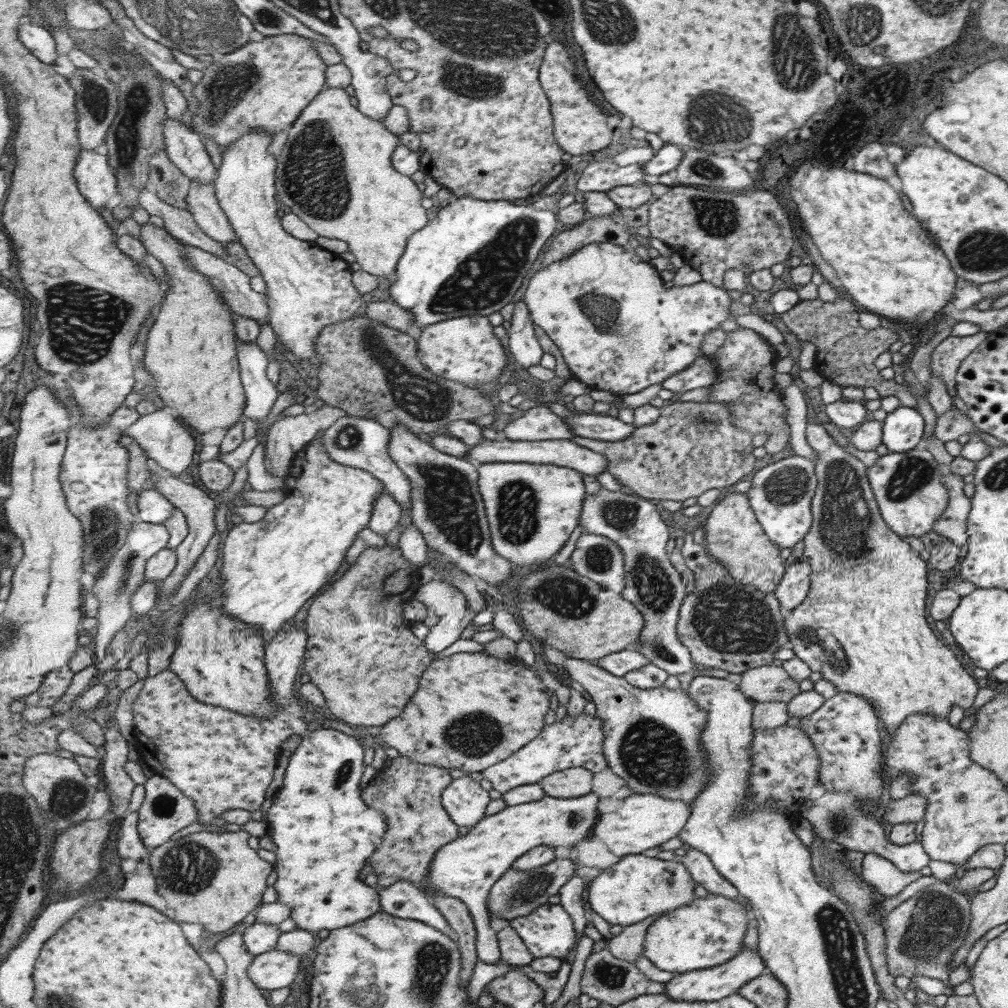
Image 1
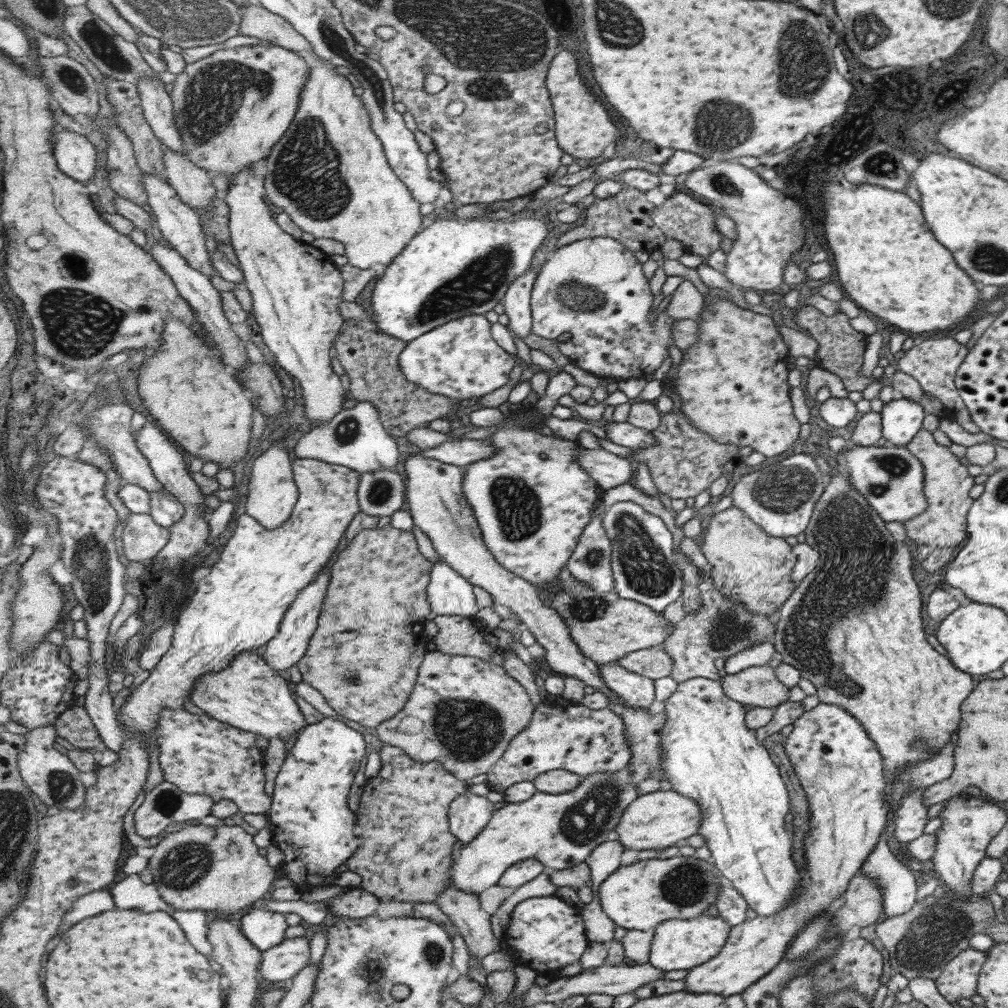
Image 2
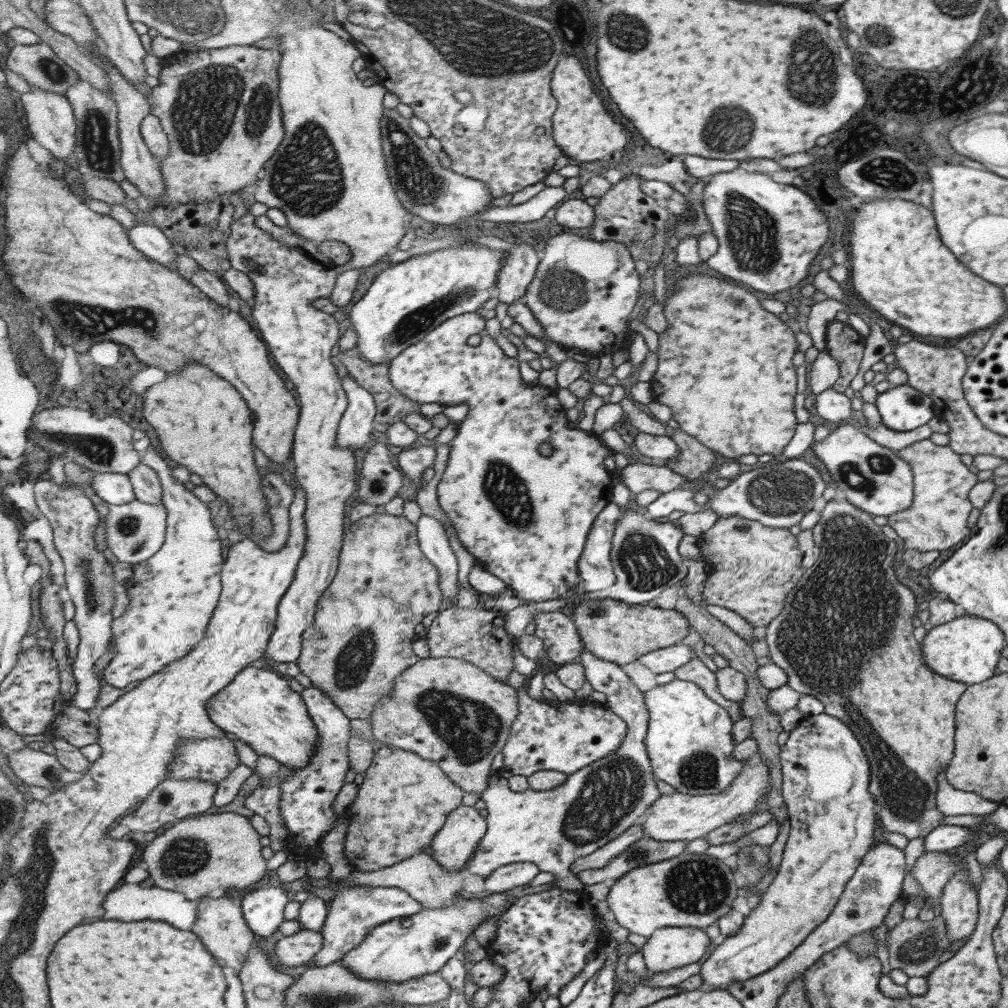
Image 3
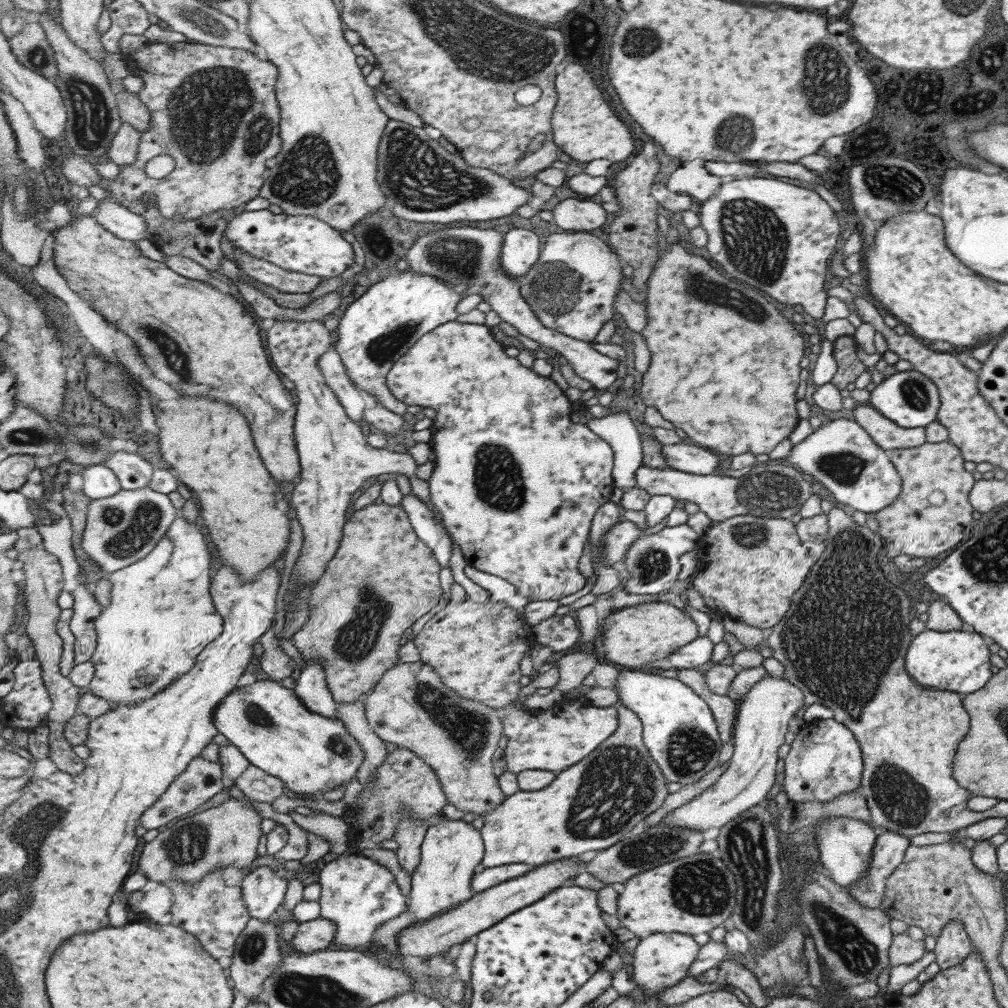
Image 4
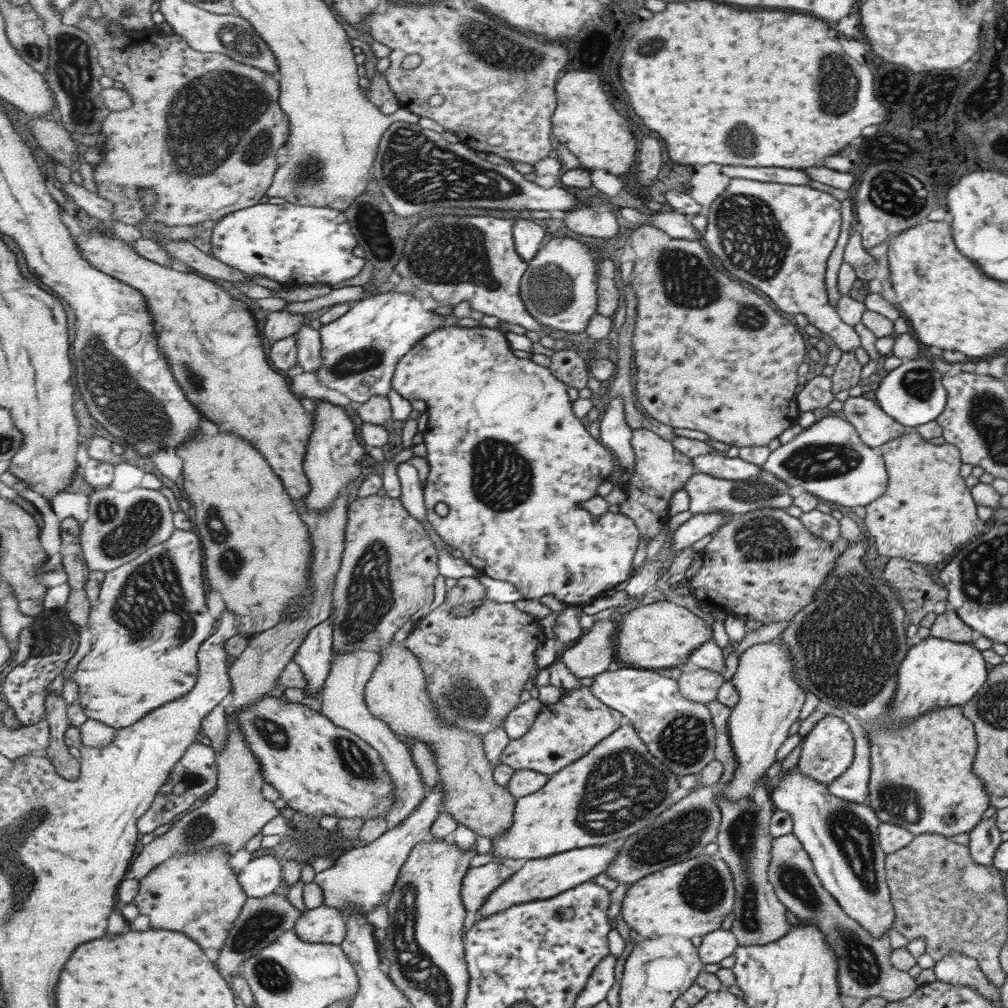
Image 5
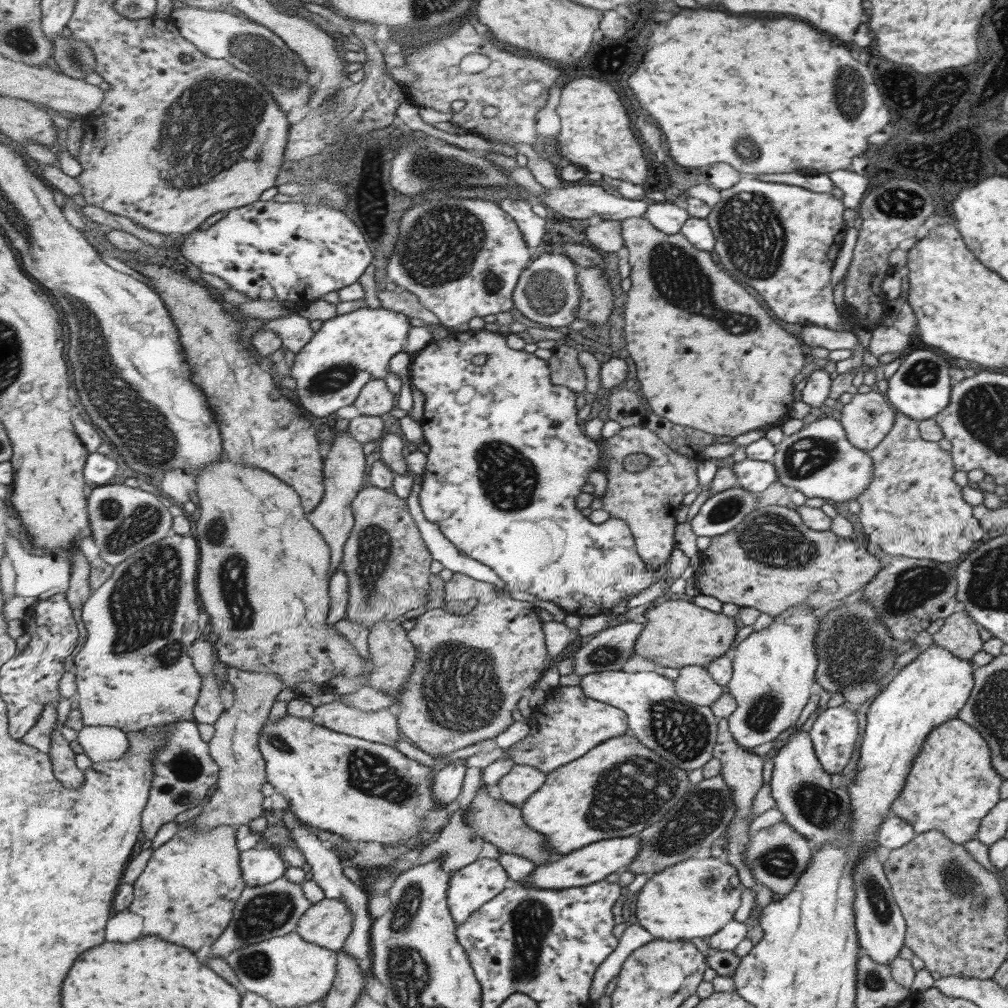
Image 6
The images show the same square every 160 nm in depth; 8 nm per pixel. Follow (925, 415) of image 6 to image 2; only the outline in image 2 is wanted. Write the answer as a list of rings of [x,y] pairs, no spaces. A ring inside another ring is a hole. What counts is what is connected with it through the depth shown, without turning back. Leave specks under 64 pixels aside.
[[[897,397],[882,404],[881,434],[890,446],[905,446],[921,429],[923,408],[918,402]]]

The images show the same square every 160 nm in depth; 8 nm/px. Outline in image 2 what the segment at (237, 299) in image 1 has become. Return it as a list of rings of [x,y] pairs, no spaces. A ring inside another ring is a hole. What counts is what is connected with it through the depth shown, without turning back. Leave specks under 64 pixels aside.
[[[143,172],[142,181],[148,194],[148,204],[156,215],[155,224],[158,225],[158,233],[170,245],[173,245],[194,269],[200,270],[201,274],[212,276],[215,271],[219,274],[213,261],[209,261],[209,250],[205,246],[206,235],[202,231],[202,221],[199,214],[183,202],[175,187],[163,177]]]

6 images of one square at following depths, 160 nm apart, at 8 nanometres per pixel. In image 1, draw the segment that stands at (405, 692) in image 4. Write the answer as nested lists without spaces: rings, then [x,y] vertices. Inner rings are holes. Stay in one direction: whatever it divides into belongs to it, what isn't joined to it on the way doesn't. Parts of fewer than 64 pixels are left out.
[[[483,651],[477,653],[453,653],[447,657],[435,659],[427,667],[426,672],[422,676],[418,692],[411,697],[406,709],[396,719],[389,721],[381,727],[379,738],[381,743],[390,752],[407,756],[417,763],[443,767],[454,771],[456,774],[468,774],[469,772],[483,773],[490,766],[507,760],[507,758],[517,753],[518,750],[521,750],[525,745],[529,745],[535,737],[539,736],[539,733],[544,729],[545,714],[547,714],[549,706],[551,706],[551,698],[549,698],[549,693],[547,693],[547,686],[543,684],[543,680],[539,677],[537,671],[535,671],[535,669],[532,670],[528,664],[525,664],[517,656],[510,659],[510,661],[505,661],[505,659],[489,656],[483,653]]]

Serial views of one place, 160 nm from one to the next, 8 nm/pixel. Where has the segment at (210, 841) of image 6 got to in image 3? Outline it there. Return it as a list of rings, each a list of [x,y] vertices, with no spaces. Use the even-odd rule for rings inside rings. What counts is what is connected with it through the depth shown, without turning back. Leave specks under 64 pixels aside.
[[[225,895],[218,899],[205,897],[199,901],[205,903],[205,906],[202,908],[202,913],[198,914],[192,931],[199,934],[199,938],[202,938],[207,948],[211,950],[211,954],[215,954],[224,966],[233,969],[235,976],[240,976],[255,940],[254,930],[251,930],[244,917],[241,901],[233,895]]]

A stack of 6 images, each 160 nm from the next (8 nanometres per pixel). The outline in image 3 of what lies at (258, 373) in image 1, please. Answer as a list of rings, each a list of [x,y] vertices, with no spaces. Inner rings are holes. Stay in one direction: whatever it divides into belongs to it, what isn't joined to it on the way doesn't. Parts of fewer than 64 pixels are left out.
[[[137,223],[132,229],[127,230],[130,241],[143,251],[147,256],[158,260],[160,264],[175,269],[173,262],[181,255],[173,246],[170,238],[157,226]]]

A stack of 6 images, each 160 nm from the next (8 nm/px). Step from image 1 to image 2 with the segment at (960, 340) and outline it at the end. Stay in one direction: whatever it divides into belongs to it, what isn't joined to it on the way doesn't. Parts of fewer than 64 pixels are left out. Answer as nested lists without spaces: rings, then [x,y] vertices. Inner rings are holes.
[[[941,337],[939,339],[918,340],[918,344],[906,350],[897,360],[899,371],[912,376],[920,386],[922,392],[928,392],[933,398],[937,398],[942,404],[942,414],[948,415],[952,420],[957,422],[965,432],[977,434],[980,430],[970,419],[970,414],[958,395],[954,385],[954,376],[961,361],[967,354],[970,344],[959,344],[950,337]]]

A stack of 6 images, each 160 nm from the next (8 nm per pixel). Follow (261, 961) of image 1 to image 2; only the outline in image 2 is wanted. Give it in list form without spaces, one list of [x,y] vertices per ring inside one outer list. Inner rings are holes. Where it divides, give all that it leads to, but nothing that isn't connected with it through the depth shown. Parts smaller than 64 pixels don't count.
[[[305,937],[287,939],[281,945],[263,952],[261,975],[271,983],[294,980],[311,959],[310,940]]]

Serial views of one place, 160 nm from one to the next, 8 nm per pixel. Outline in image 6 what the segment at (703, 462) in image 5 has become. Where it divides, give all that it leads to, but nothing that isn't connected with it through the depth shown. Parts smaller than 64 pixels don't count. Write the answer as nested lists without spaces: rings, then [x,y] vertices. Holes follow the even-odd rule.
[[[743,459],[739,463],[726,462],[734,470],[737,486],[753,494],[762,492],[775,480],[775,467],[770,461]]]

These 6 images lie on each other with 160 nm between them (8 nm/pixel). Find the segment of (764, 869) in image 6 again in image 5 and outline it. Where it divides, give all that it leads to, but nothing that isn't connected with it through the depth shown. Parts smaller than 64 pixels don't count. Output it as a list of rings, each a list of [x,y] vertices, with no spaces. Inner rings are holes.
[[[793,834],[776,836],[771,845],[767,877],[775,887],[779,902],[782,902],[799,921],[815,925],[824,934],[835,954],[840,994],[857,998],[862,1003],[871,997],[885,999],[886,1003],[908,998],[916,990],[917,985],[908,973],[900,972],[890,964],[889,954],[892,949],[889,947],[887,934],[871,936],[842,911],[838,902],[821,886],[814,873],[811,859]]]

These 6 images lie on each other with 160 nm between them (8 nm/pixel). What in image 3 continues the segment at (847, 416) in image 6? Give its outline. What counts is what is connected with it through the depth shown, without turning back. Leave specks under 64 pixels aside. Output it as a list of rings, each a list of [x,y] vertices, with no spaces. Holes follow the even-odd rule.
[[[864,423],[858,429],[865,433],[873,442],[893,451],[901,450],[919,440],[928,439],[932,433],[927,424],[923,424],[919,428],[913,428],[913,430],[907,432],[895,432],[883,424],[870,429]]]

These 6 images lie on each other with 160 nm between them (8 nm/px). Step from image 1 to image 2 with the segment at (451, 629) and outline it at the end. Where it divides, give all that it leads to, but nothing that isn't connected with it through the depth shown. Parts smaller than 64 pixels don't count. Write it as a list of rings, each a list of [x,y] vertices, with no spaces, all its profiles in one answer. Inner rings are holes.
[[[441,557],[433,566],[427,590],[431,610],[438,616],[475,618],[481,610],[472,582]]]

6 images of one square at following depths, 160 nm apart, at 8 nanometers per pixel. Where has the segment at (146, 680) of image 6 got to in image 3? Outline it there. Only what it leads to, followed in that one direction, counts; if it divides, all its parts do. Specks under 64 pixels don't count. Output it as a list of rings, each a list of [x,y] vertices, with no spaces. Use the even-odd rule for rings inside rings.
[[[147,449],[141,462],[152,466],[159,474],[165,494],[163,501],[169,512],[168,529],[166,545],[159,550],[159,553],[148,561],[144,561],[143,564],[135,566],[134,575],[130,578],[129,583],[125,584],[129,604],[123,615],[115,619],[113,625],[112,641],[116,655],[109,666],[102,671],[102,678],[105,685],[110,684],[122,691],[135,688],[143,681],[153,677],[154,674],[161,672],[167,665],[181,660],[206,639],[208,627],[222,596],[221,577],[225,562],[223,560],[223,542],[221,542],[219,532],[213,526],[208,504],[203,503],[201,498],[193,493],[193,490],[187,490],[179,479],[173,477],[174,468],[165,462],[165,458],[157,450]]]

